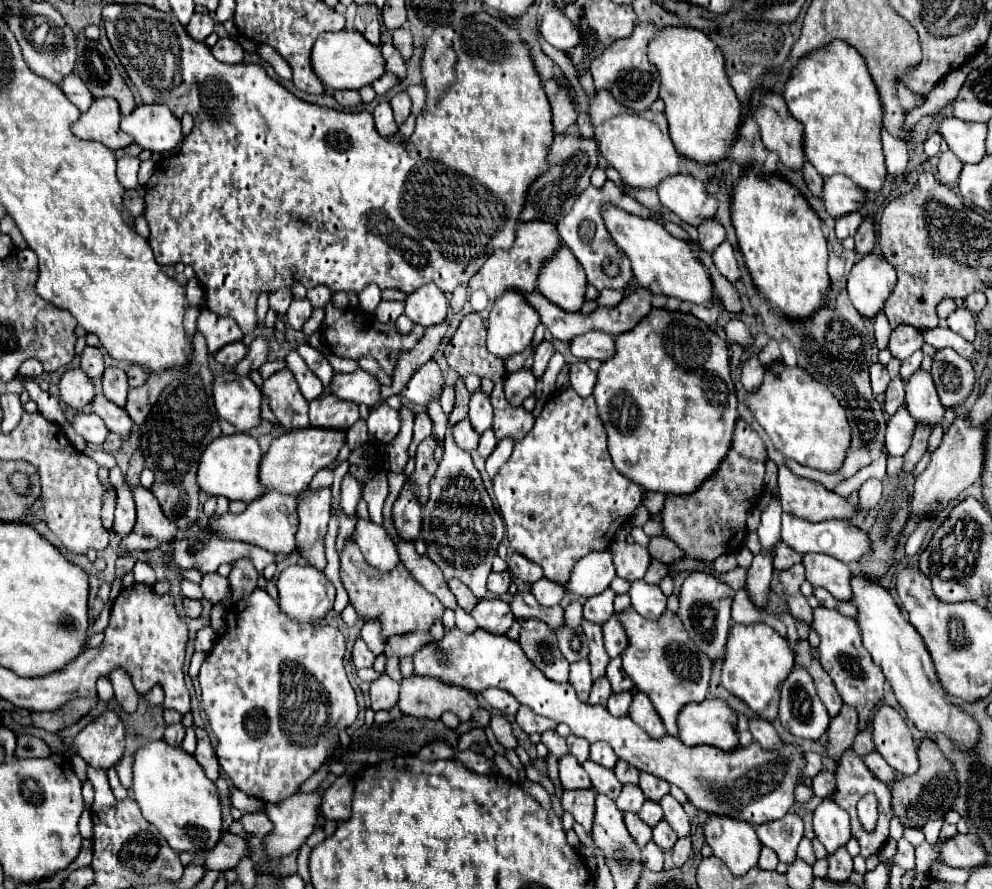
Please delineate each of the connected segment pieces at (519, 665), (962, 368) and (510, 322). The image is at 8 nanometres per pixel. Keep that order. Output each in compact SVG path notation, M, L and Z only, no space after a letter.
M453 627L445 631L439 643L429 641L423 645L413 655L413 665L415 675L435 677L451 687L461 687L471 693L479 693L489 687L509 691L521 705L533 709L533 713L569 725L573 735L583 737L589 743L609 743L619 759L631 763L639 771L677 785L697 809L707 813L729 815L753 825L781 819L795 805L795 787L803 783L805 751L801 745L783 741L777 749L761 749L761 745L753 741L747 747L739 745L733 751L721 751L711 745L687 747L673 735L651 739L631 721L631 717L613 717L603 705L581 703L569 683L559 685L543 677L543 673L539 673L539 669L535 669L535 665L527 659L521 645L511 641L507 635L493 635L483 629L463 633Z
M939 349L933 357L931 369L939 399L945 407L961 405L973 389L975 371L971 361L955 353L953 349Z
M507 289L499 299L495 299L491 307L487 319L487 349L491 349L493 355L507 359L509 355L523 351L533 341L537 325L539 325L539 313L529 305L525 295L519 293L519 289Z

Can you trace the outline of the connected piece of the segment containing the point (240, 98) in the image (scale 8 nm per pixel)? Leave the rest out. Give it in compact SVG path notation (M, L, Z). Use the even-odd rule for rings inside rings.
M141 3L105 5L103 21L105 21L109 43L117 53L121 65L125 67L129 79L137 87L143 103L167 105L175 113L175 117L183 117L183 113L187 111L193 115L195 121L193 131L189 139L185 139L181 151L173 159L167 159L167 163L157 163L153 177L145 185L145 205L147 205L145 219L151 229L149 245L155 253L155 259L159 265L183 263L193 267L197 281L203 285L207 307L219 315L233 317L245 335L253 333L257 327L255 307L263 285L267 287L267 293L275 293L279 289L293 289L297 285L303 285L305 289L325 285L329 287L331 293L337 291L359 293L369 283L375 283L379 285L379 289L391 287L407 295L427 283L435 283L445 293L451 293L461 283L467 285L469 279L479 271L483 261L487 261L487 257L495 249L507 249L513 245L519 209L523 209L523 193L527 193L527 185L535 181L535 177L543 173L543 169L547 169L545 159L547 159L547 149L553 141L553 129L551 129L551 107L541 87L541 79L529 59L529 51L519 41L517 31L487 13L477 13L477 19L467 23L467 27L463 29L441 25L427 39L421 57L421 75L427 89L427 109L423 111L425 121L417 121L415 133L405 141L405 151L403 151L403 139L399 135L387 139L379 137L373 123L373 115L367 111L343 113L329 107L305 103L297 99L293 93L289 93L285 87L281 87L275 79L271 79L261 65L255 63L227 65L217 61L211 49L207 47L207 43L193 41L185 31L185 27L179 21L175 21L175 17L171 17L171 13L163 13ZM407 169L411 169L411 221L407 221L407 217L403 217L403 209L399 209L399 201L403 201L403 185L407 185Z

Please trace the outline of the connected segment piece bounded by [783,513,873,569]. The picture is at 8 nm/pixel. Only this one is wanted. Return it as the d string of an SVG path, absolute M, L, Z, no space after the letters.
M783 513L783 543L787 543L791 549L795 549L799 553L831 555L831 557L847 563L851 569L855 569L855 565L861 563L861 557L869 557L873 553L873 545L871 545L867 531L859 529L857 525L853 525L849 521L831 519L831 521L809 523L809 521L803 521L789 513Z

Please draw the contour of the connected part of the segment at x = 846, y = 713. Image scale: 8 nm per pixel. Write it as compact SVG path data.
M843 705L841 713L833 717L831 727L829 727L829 747L827 753L837 761L845 749L853 745L853 739L857 735L857 725L859 725L859 715L857 709L851 705Z

